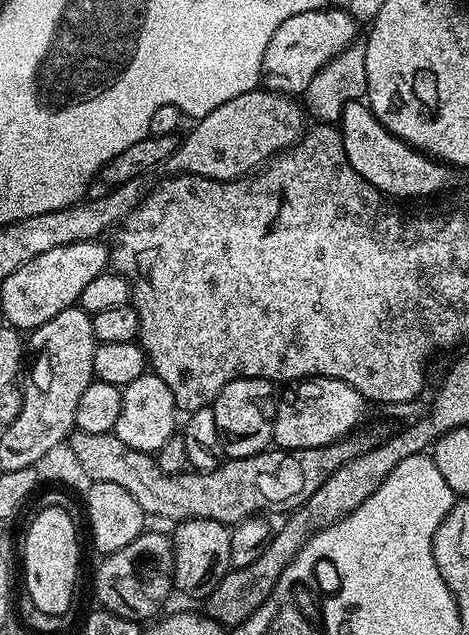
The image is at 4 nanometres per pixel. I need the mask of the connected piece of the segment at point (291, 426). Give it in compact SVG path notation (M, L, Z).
M307 377L291 382L286 392L279 394L274 408L275 448L291 451L292 449L312 449L326 447L338 439L351 434L362 419L362 394L352 385L339 379Z

